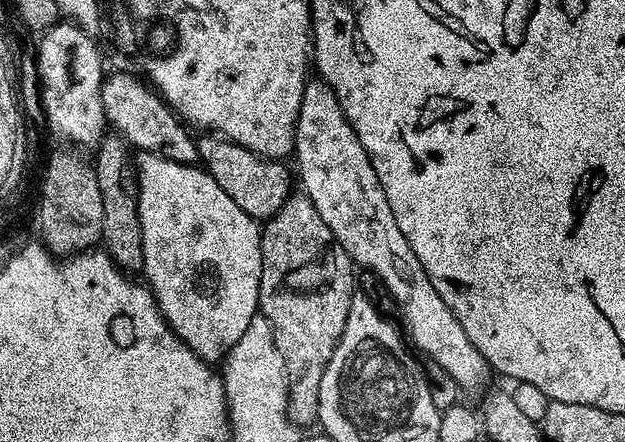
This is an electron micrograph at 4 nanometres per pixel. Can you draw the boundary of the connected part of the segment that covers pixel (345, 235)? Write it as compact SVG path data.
M309 80L304 85L304 99L296 121L295 173L303 193L318 208L322 224L334 232L334 240L361 271L374 273L386 286L386 291L396 301L399 317L408 325L407 337L411 345L425 354L425 359L437 362L461 387L480 386L490 375L490 367L482 352L470 344L470 336L458 324L454 312L446 308L442 296L430 284L430 276L418 264L406 236L390 212L390 200L382 192L378 172L362 148L354 128L346 120L336 99L336 93L319 80Z

